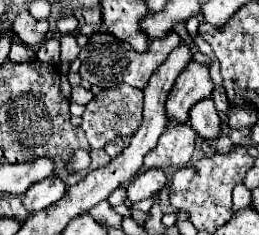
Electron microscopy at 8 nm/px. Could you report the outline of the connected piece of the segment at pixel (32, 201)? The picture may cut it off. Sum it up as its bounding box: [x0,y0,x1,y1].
[22,177,66,213]

